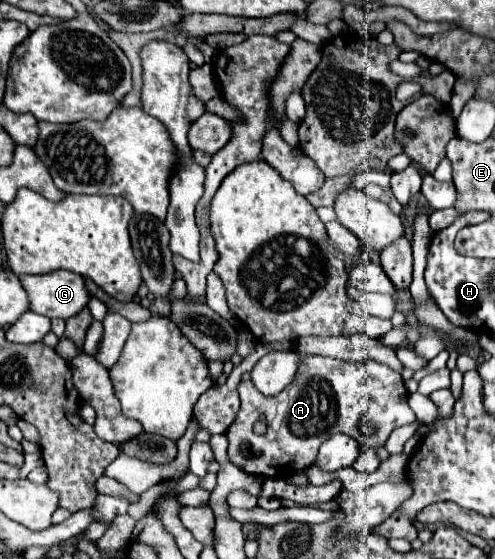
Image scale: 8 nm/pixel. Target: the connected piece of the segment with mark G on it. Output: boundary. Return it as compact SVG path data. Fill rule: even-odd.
M59 270L55 274L23 276L21 282L29 294L31 310L47 318L69 320L91 300L91 294L85 288L85 278L73 272Z

